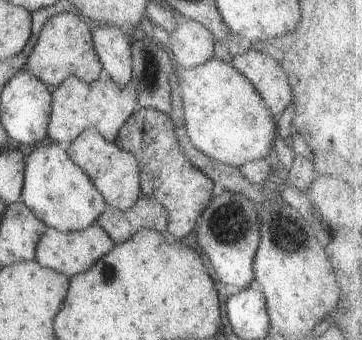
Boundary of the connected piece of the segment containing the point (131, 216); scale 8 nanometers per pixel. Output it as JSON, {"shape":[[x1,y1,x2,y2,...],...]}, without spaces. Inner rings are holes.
{"shape":[[141,194,130,209,120,211,106,206,95,221,116,245,145,227,162,233,166,229,167,217,167,211,162,204]]}

